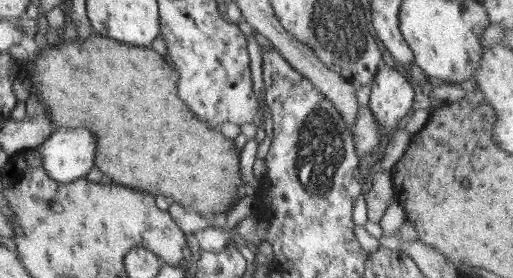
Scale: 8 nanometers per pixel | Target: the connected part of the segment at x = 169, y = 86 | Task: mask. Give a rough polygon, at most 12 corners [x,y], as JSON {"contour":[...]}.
{"contour":[[62,37],[31,67],[96,168],[200,215],[240,201],[240,150],[151,47]]}

